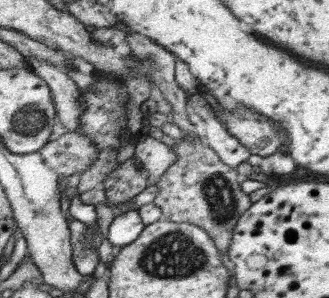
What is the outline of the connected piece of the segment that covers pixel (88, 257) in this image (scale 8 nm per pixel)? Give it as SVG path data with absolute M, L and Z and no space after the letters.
M68 216L66 220L70 234L69 244L71 245L71 260L74 269L82 278L92 275L94 264L98 263L97 250L89 248L89 244L85 242L86 225L74 220L71 216Z

